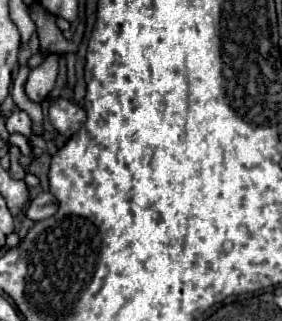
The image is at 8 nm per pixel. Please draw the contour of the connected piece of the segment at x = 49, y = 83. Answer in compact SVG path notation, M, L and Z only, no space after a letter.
M50 54L42 66L30 72L24 86L26 96L34 102L44 102L56 84L56 76L58 76L58 56Z

